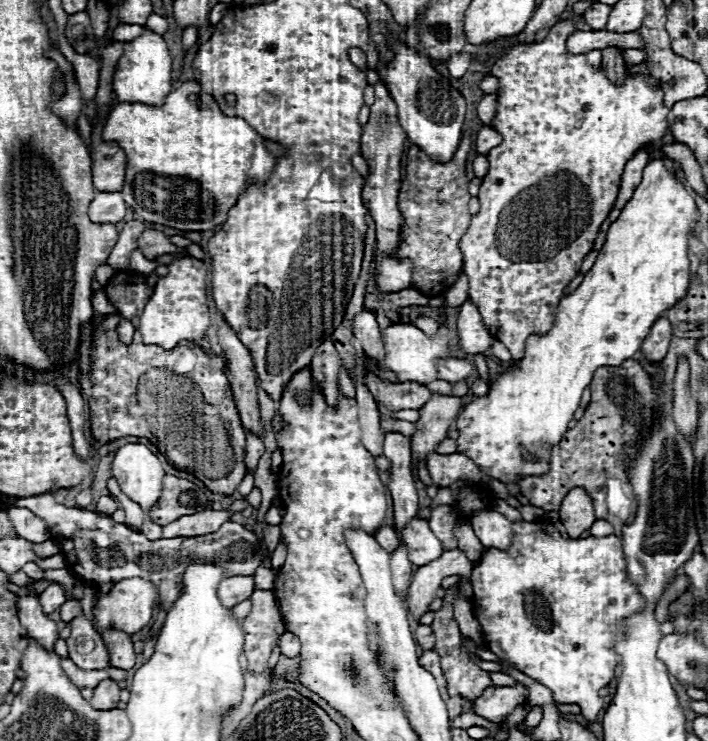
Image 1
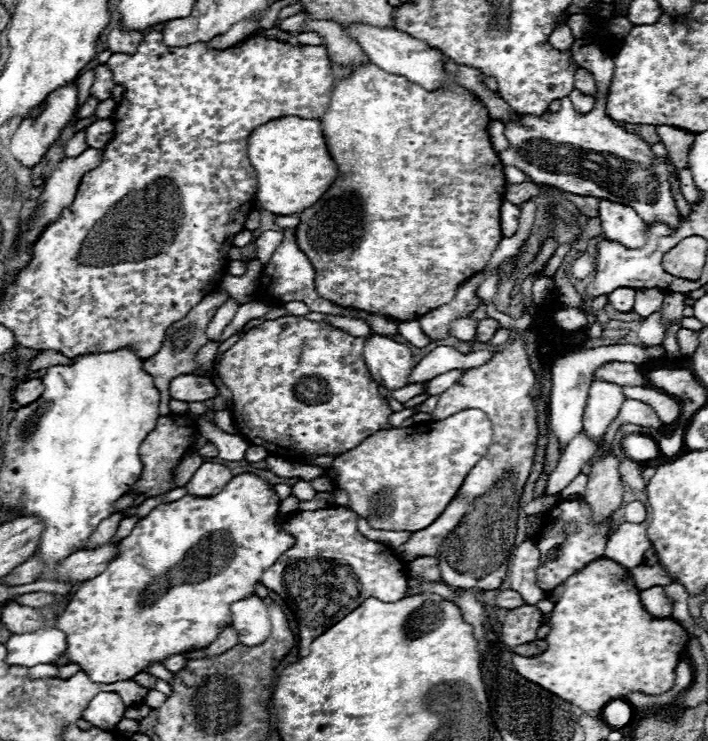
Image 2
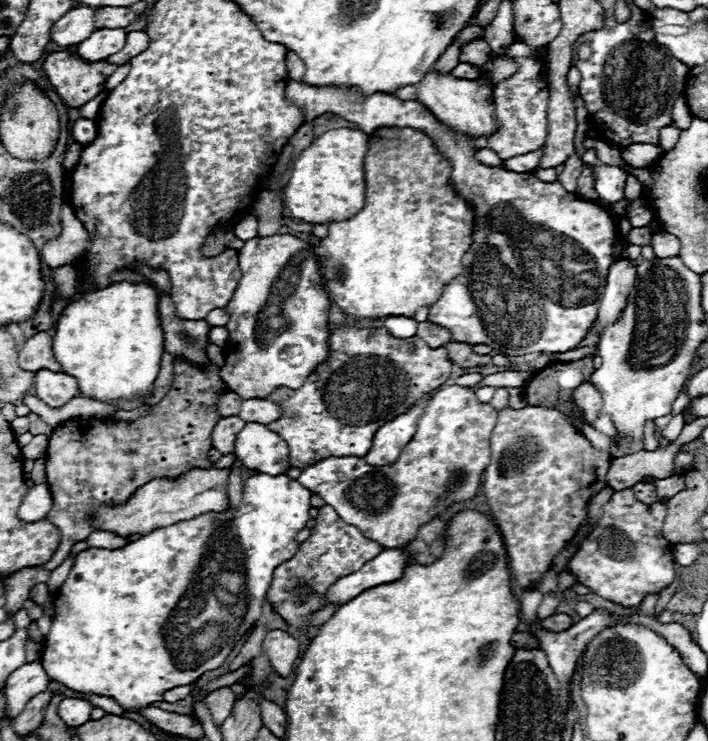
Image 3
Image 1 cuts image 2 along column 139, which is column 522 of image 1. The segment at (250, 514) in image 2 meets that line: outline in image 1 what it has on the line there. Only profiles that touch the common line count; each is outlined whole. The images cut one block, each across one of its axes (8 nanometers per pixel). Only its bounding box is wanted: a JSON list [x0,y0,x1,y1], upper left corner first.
[472,520,646,722]

